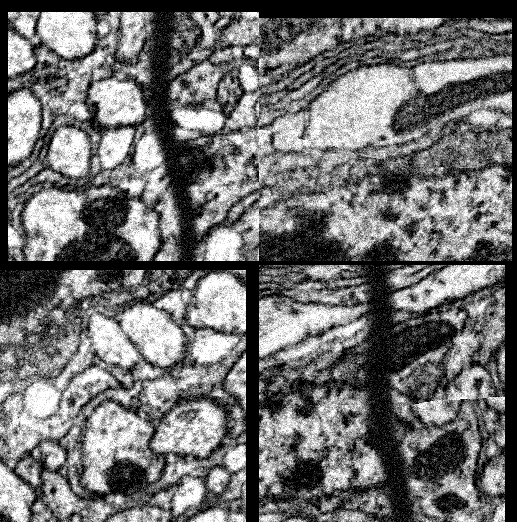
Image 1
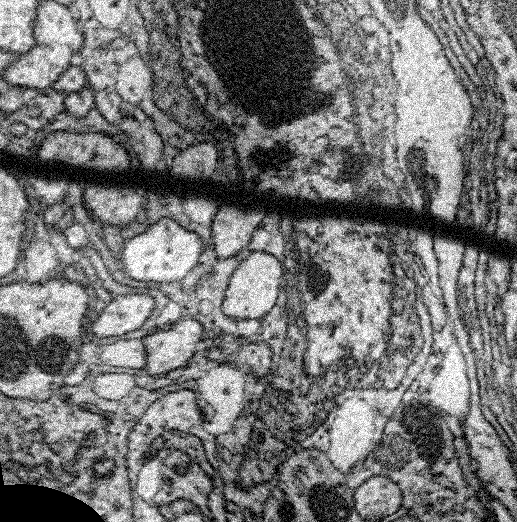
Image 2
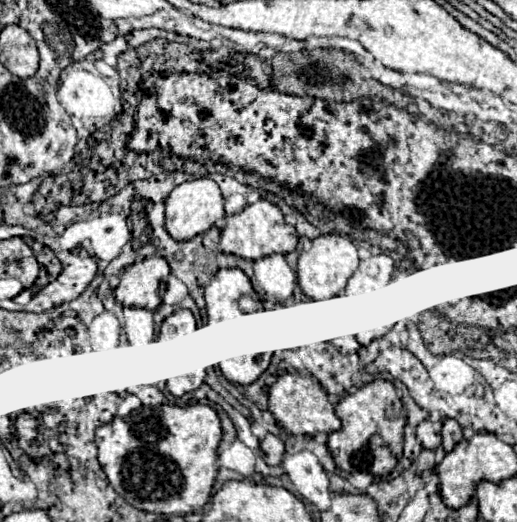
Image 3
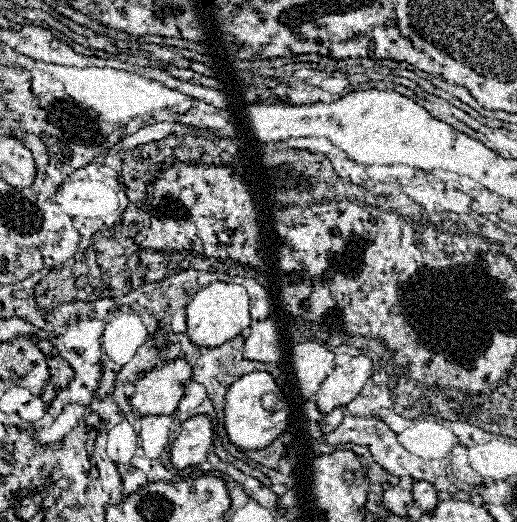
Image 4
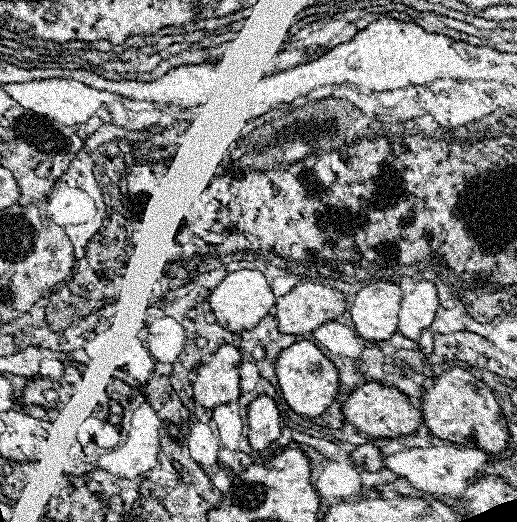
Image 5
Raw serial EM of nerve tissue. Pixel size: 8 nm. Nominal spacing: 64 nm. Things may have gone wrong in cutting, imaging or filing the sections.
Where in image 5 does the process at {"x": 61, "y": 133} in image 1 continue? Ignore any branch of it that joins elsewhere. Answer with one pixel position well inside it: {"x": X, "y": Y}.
{"x": 264, "y": 418}

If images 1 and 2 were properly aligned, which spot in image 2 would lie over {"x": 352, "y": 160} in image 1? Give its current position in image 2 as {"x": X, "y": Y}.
{"x": 381, "y": 130}

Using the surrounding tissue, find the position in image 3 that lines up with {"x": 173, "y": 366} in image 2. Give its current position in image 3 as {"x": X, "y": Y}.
{"x": 123, "y": 277}

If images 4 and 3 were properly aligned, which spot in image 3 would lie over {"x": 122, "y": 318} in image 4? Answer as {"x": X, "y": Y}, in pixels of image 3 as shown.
{"x": 109, "y": 221}

